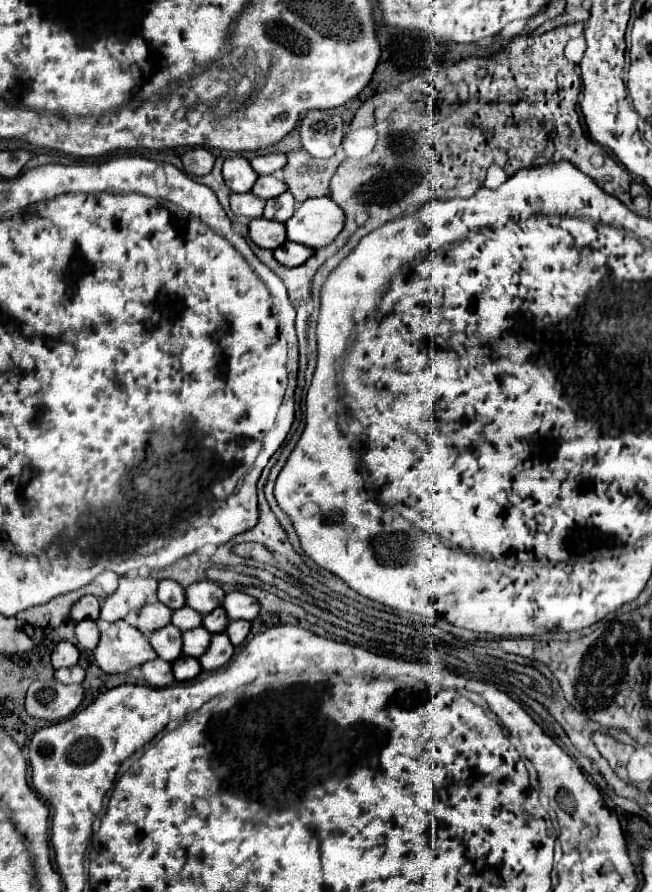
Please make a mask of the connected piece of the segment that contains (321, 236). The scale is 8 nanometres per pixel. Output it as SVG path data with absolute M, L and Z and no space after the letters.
M330 197L306 199L286 221L288 239L320 249L328 245L344 227L344 213Z

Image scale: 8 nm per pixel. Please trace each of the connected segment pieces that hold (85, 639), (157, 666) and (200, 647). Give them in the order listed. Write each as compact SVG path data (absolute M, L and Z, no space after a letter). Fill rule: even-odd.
M84 619L76 625L76 639L84 649L94 649L100 641L100 629L98 623L92 619Z
M154 659L154 661L144 663L142 673L144 673L146 683L152 687L168 687L176 681L172 673L172 665L164 659Z
M196 627L190 631L184 631L184 647L182 651L190 657L200 657L206 653L206 647L210 645L212 633L208 633L204 627Z

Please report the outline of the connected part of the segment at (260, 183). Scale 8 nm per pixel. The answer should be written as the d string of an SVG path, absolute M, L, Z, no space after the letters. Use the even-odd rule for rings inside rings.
M264 175L264 177L258 177L254 187L252 187L252 193L260 199L272 199L272 197L278 197L280 193L284 193L288 187L284 181L278 181L276 177L272 175Z

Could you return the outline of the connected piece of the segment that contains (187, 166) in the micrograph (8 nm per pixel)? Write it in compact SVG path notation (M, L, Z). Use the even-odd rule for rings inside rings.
M196 147L196 149L188 149L182 155L182 163L184 163L184 171L188 175L202 177L202 175L208 175L212 171L212 167L214 167L214 155L208 149Z

